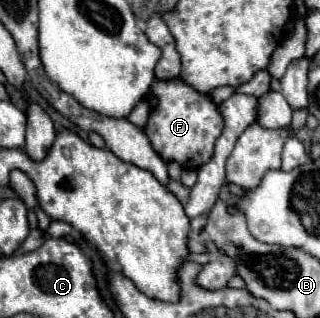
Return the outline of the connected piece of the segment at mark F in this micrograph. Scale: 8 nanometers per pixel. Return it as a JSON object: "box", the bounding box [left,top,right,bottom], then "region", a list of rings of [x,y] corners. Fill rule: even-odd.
{"box":[145,78,223,170],"region":[[[181,78],[175,80],[155,80],[151,86],[151,94],[159,98],[159,104],[153,108],[149,122],[145,126],[145,134],[151,140],[153,150],[165,160],[175,160],[183,168],[197,170],[213,156],[215,140],[223,130],[223,118],[219,108],[209,100],[209,96],[199,94],[191,86],[187,86]],[[203,96],[203,104],[201,104]]]}

